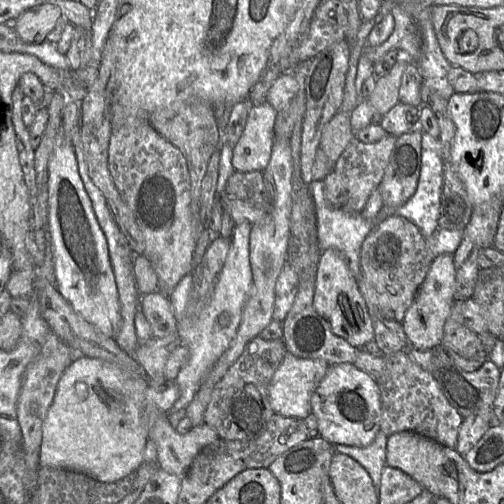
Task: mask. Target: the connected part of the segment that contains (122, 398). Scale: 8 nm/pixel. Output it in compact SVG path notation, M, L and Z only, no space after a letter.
M80 357L63 372L53 402L43 425L39 454L40 466L65 468L85 473L100 482L115 482L134 472L144 461L148 429L142 421L144 405L154 404L161 412L168 412L179 397L174 382L149 384L147 380L133 380L120 368L101 359Z

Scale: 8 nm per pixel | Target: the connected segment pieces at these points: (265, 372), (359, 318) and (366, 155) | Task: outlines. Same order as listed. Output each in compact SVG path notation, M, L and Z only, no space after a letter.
M260 336L253 338L214 386L204 413L204 423L223 439L248 441L260 435L275 414L269 402L268 389L286 353L284 340L265 340Z
M334 249L322 251L318 263L313 305L317 313L330 325L333 333L344 338L352 346L362 349L375 339L373 319L357 280L344 259Z
M392 134L370 144L352 139L324 179L324 195L329 206L350 213L362 213L371 193L378 188L384 177L396 139Z

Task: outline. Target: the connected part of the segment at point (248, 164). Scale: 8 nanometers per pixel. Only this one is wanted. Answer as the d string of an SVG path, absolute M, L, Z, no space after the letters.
M268 102L251 106L245 129L232 148L232 165L238 172L263 172L274 144L278 112Z

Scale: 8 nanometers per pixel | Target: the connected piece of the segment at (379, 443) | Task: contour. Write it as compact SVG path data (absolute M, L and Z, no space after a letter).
M379 431L373 442L365 447L345 444L334 445L338 452L348 455L360 463L369 473L379 499L380 480L386 462L386 446L389 436Z

